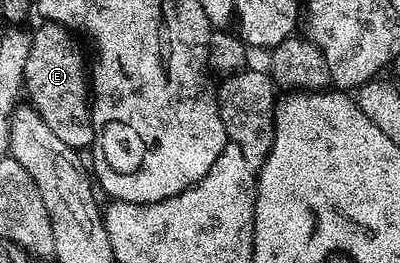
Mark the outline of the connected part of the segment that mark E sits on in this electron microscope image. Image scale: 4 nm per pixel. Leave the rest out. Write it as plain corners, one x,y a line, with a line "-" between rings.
46,21
32,31
30,55
27,56
24,93
29,94
28,101
47,120
47,126
63,144
78,152
92,147
95,142
95,127
91,109
91,74
85,70
85,58
81,55
81,46
72,38
66,27
53,21

